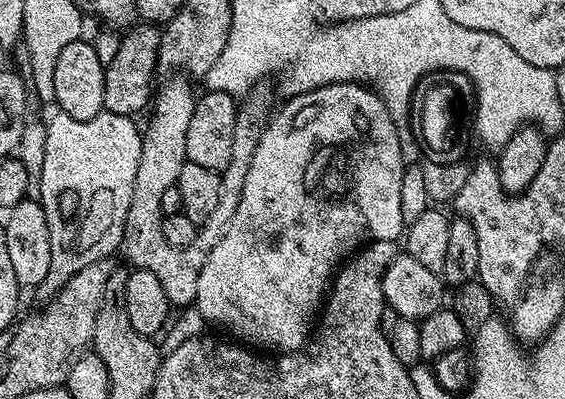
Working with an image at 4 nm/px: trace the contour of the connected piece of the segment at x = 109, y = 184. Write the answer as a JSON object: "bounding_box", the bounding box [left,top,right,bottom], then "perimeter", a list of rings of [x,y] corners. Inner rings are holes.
{"bounding_box":[33,111,143,303],"perimeter":[[[104,111],[84,121],[61,112],[56,112],[54,116],[47,125],[41,173],[37,175],[37,197],[45,211],[51,244],[49,271],[33,291],[41,303],[56,297],[61,287],[65,287],[65,283],[77,275],[77,271],[89,267],[89,263],[108,260],[112,256],[110,253],[122,246],[125,215],[129,211],[129,199],[133,199],[134,180],[143,143],[140,126],[135,126],[136,122],[125,115]]]}

